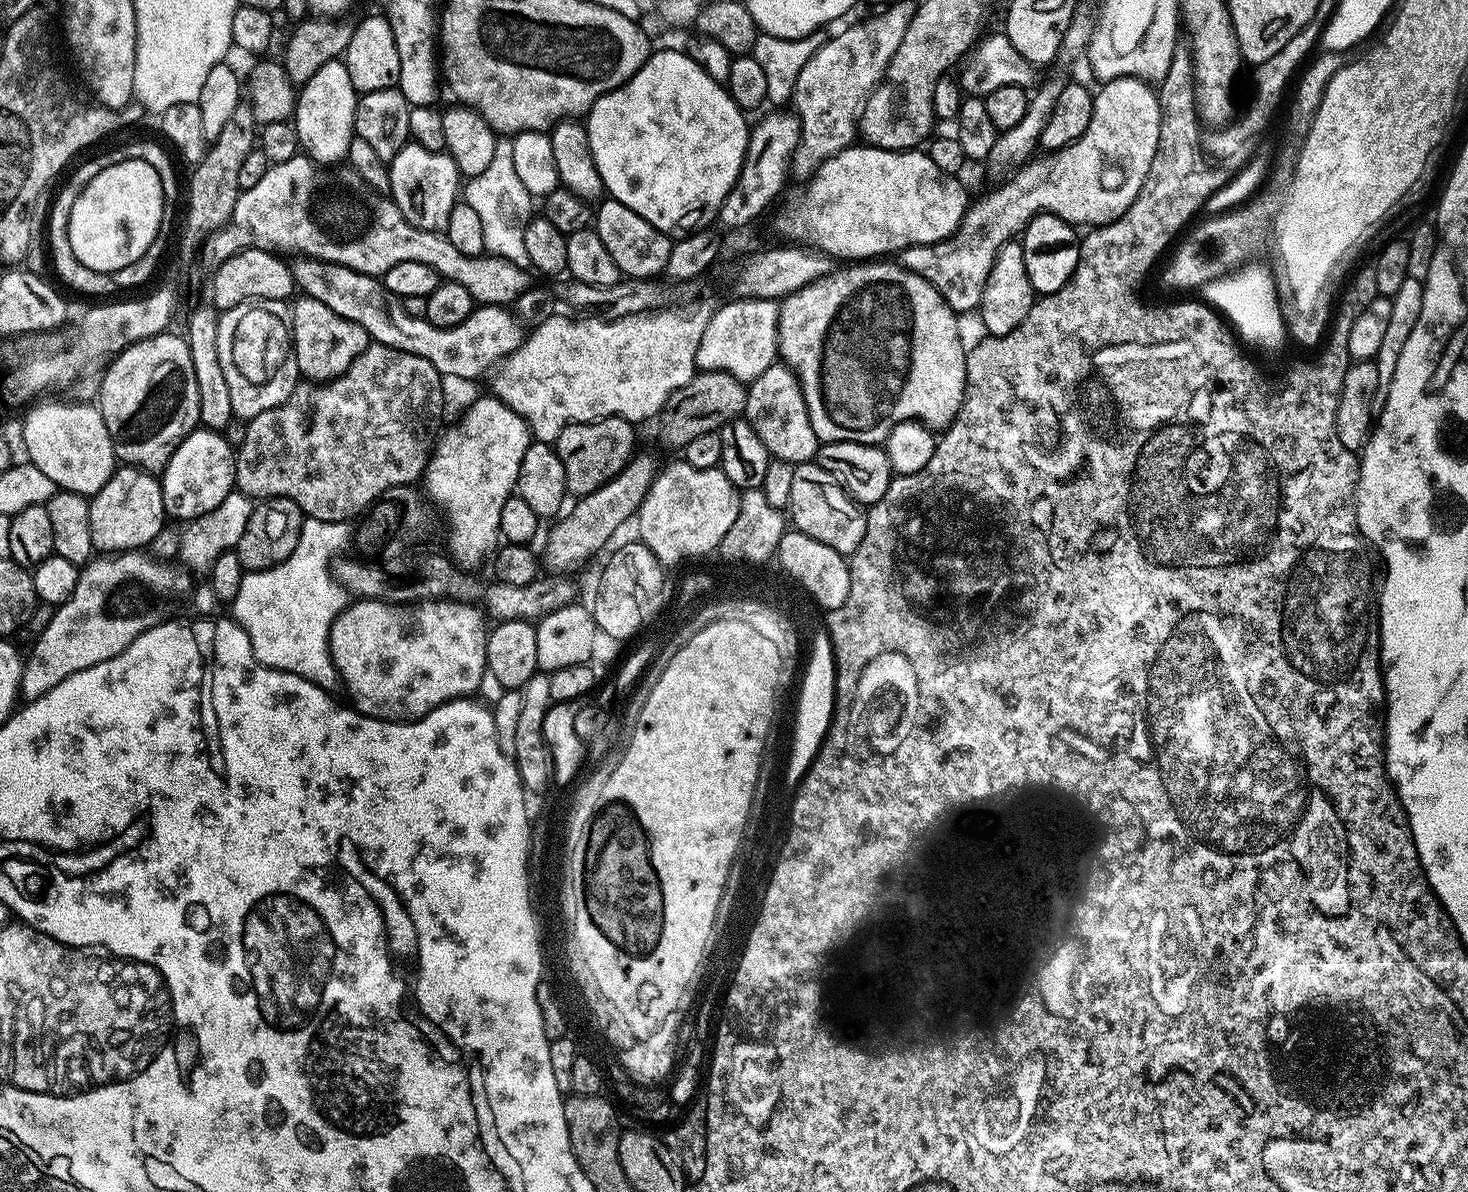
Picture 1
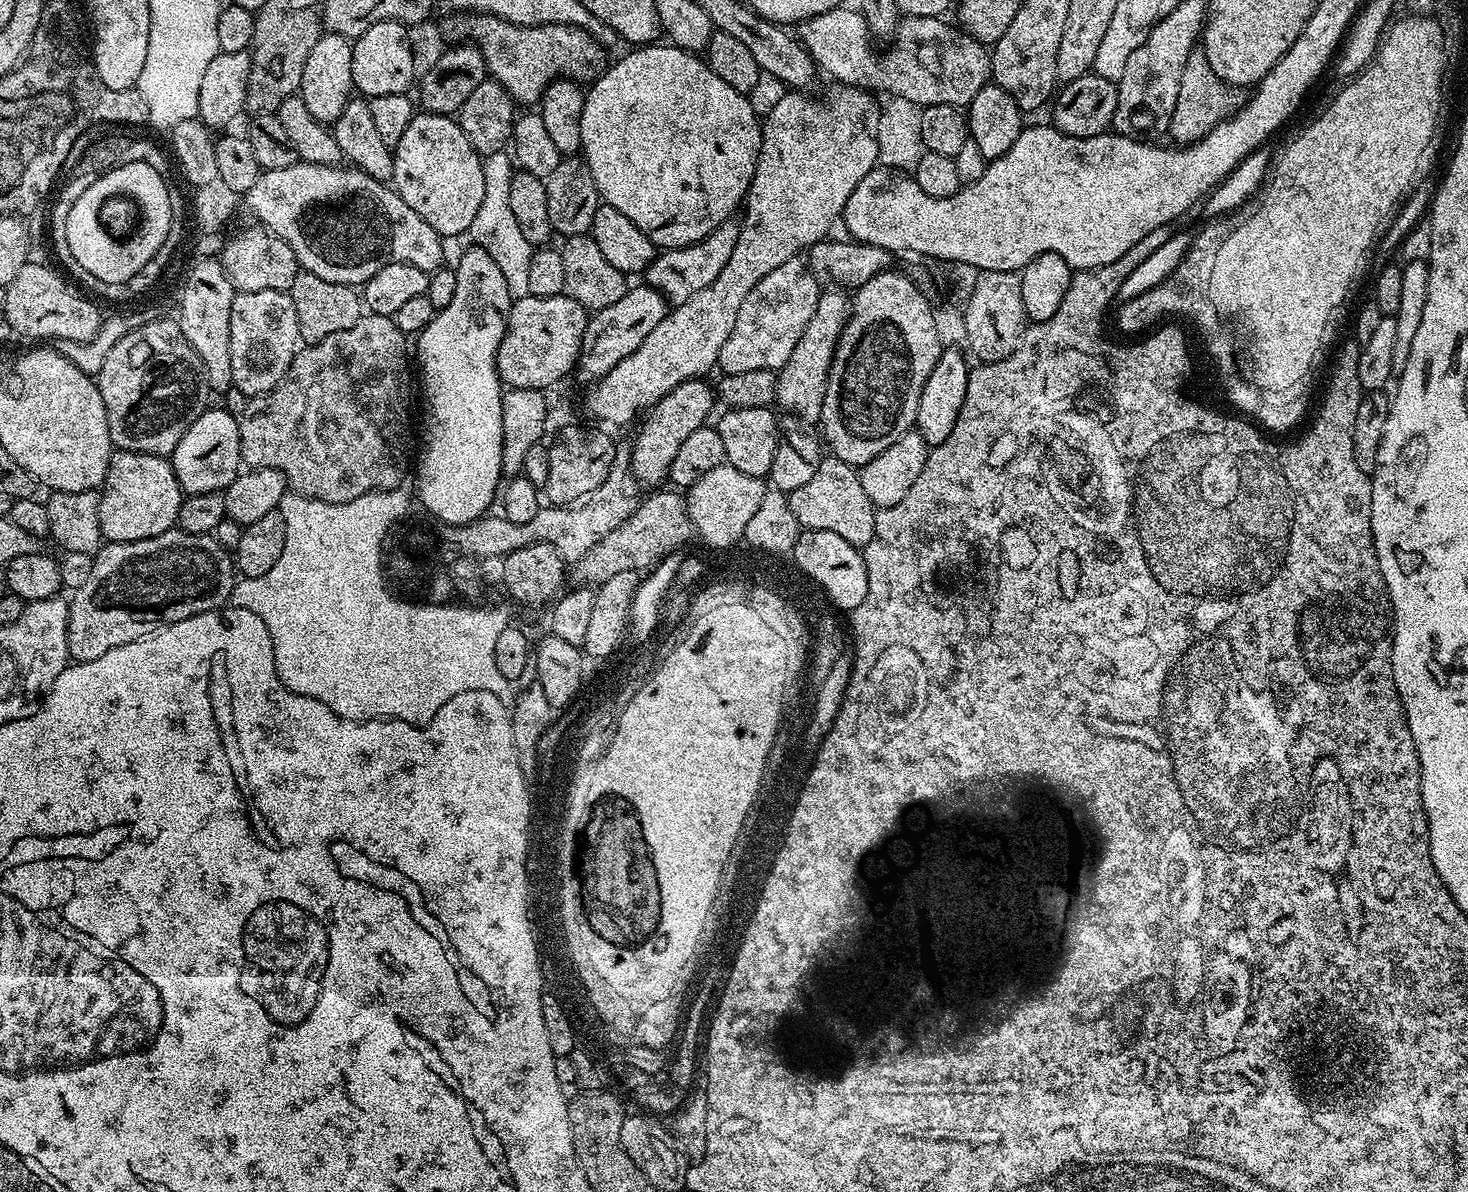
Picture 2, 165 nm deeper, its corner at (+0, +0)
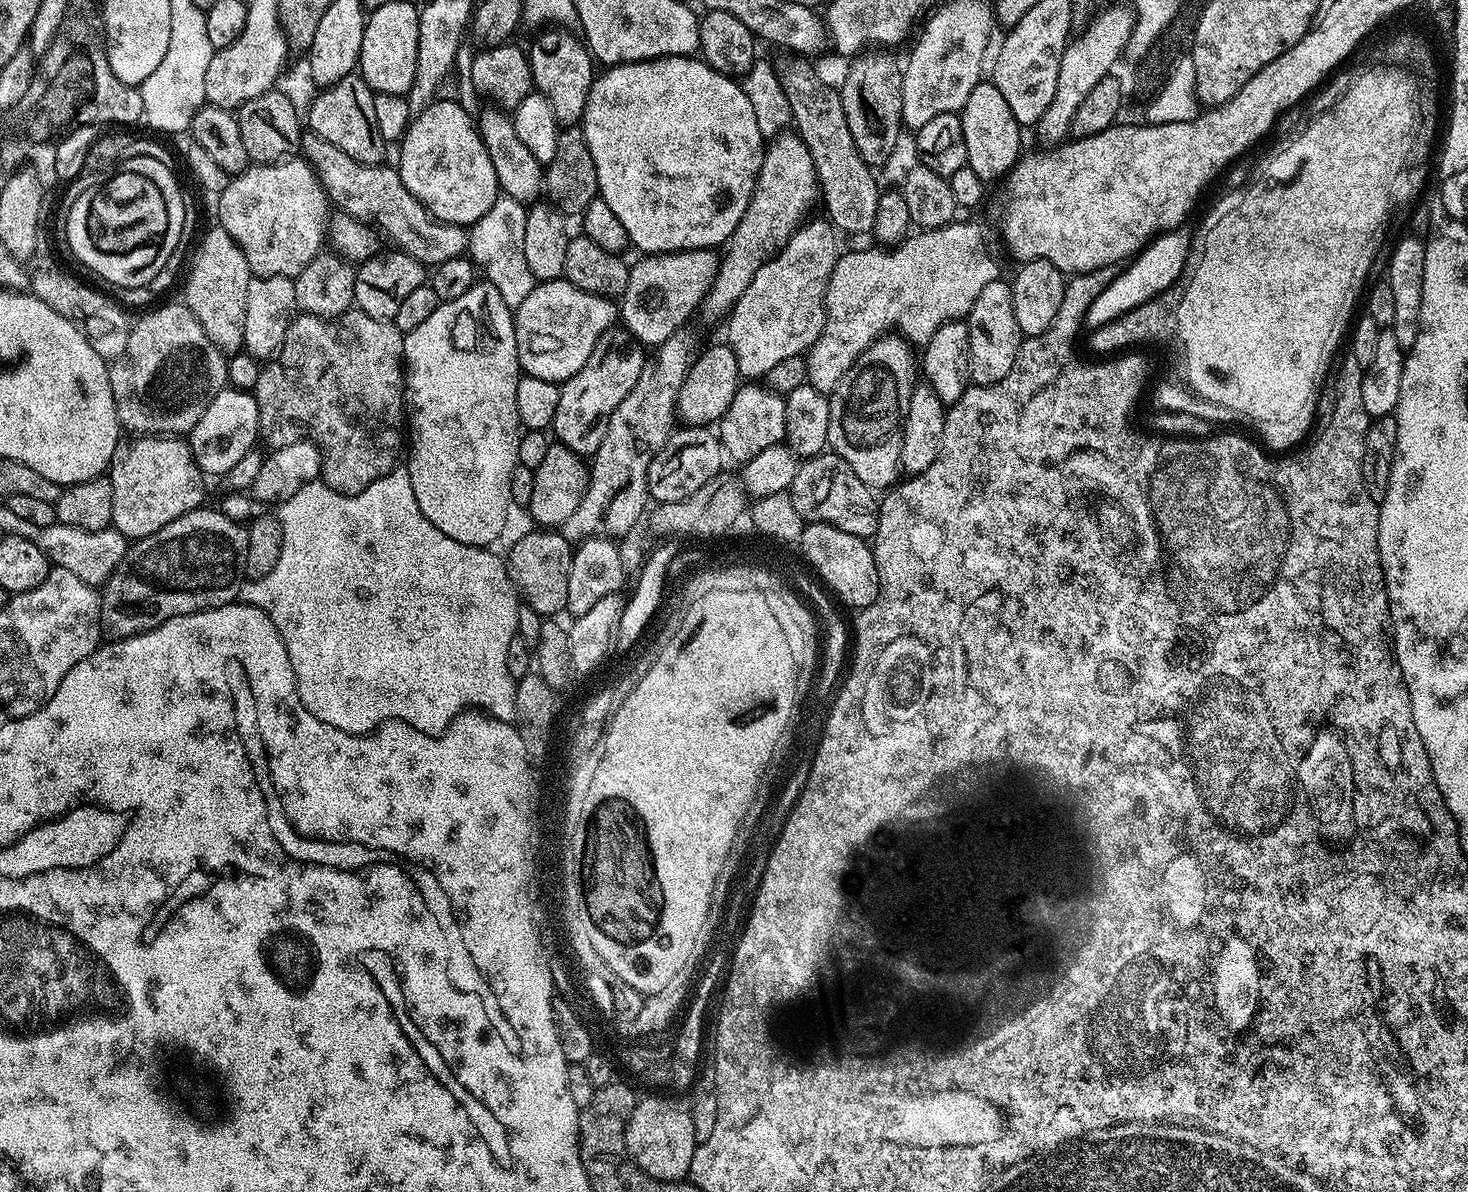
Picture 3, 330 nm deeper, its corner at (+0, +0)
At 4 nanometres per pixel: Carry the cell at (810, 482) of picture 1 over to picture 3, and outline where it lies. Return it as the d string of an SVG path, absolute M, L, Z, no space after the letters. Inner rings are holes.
M825 450L819 456L810 456L799 461L794 482L790 489L794 507L805 522L810 524L829 524L838 530L846 530L846 534L854 534L861 538L875 537L880 521L880 505L873 489L850 470L850 462L846 462L837 452Z

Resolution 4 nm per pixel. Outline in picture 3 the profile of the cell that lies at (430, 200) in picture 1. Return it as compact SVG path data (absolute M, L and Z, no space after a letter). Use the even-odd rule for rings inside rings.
M437 99L428 105L408 125L408 131L404 133L404 139L399 143L400 164L398 171L406 190L414 194L418 202L443 224L459 224L471 226L477 224L494 206L496 197L501 195L500 183L494 174L494 165L490 163L490 154L486 154L486 146L480 137L480 130L477 121L460 104L452 100Z

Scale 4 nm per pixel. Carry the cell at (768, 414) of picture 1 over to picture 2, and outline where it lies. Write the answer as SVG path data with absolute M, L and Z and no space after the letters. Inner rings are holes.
M840 290L821 291L816 312L810 318L806 330L802 330L802 338L798 338L798 346L790 350L790 358L776 372L776 401L788 412L793 412L800 420L815 425L822 414L822 402L826 398L828 375L832 365L832 355L836 349L836 341L840 339L840 330L850 311L850 300Z

